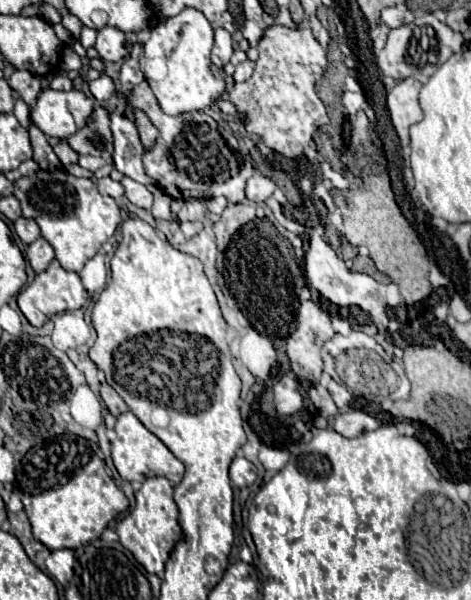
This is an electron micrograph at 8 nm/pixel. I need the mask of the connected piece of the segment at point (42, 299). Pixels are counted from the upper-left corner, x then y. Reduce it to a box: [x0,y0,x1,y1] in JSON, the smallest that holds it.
[17,261,89,327]

